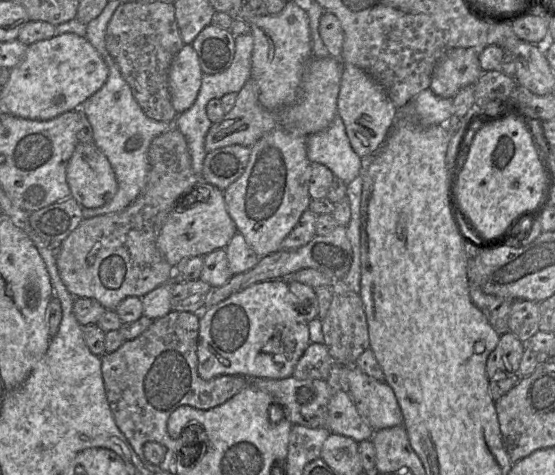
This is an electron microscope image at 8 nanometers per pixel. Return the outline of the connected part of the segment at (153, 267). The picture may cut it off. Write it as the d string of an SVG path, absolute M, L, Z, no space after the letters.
M177 128L152 140L148 149L148 161L149 171L144 189L128 207L116 213L84 218L62 241L56 263L61 280L75 298L95 299L106 309L115 310L127 297L142 298L162 284L175 280L175 267L171 266L158 250L157 237L175 205L179 204L179 208L182 208L183 204L190 200L187 198L181 203L181 196L189 194L201 178L193 171L186 138Z

